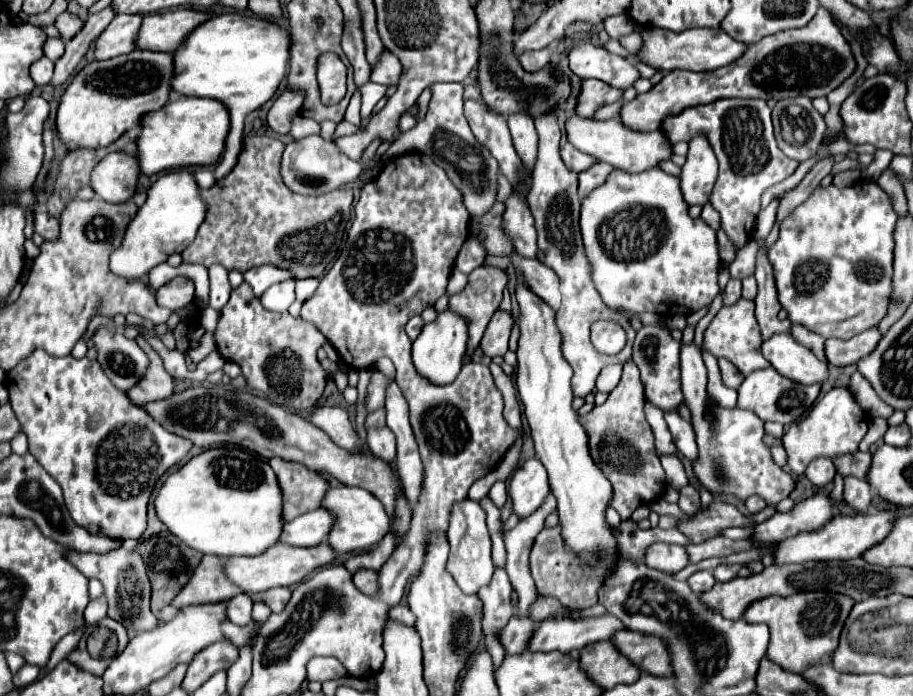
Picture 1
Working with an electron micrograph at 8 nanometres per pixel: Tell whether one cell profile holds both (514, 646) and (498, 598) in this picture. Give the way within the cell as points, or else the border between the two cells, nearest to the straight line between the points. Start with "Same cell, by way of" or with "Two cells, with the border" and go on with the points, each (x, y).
Two cells, with the border (507, 655), (506, 648), (500, 639), (500, 633), (514, 615), (512, 604), (514, 590)

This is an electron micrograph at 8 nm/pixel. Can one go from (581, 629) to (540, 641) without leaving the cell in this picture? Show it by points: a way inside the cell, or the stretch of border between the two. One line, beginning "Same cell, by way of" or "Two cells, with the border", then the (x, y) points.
Same cell, by way of (543, 633)

